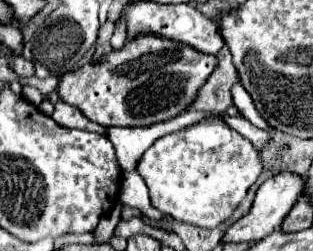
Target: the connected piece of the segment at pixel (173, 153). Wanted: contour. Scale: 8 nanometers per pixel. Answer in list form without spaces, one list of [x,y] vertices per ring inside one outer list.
[[[206,119],[160,137],[136,165],[150,189],[152,205],[176,221],[196,227],[216,227],[226,221],[262,169],[260,151],[222,119]]]

